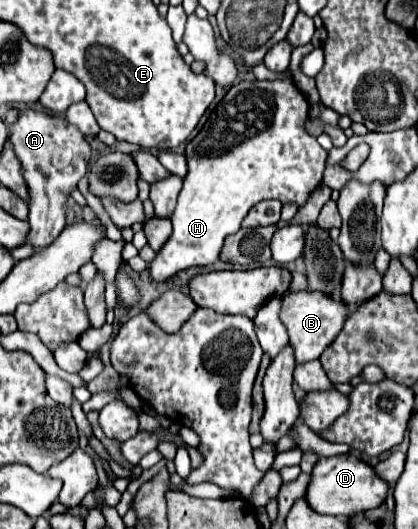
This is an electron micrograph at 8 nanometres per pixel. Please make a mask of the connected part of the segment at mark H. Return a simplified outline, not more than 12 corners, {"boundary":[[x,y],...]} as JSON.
{"boundary":[[243,79],[185,155],[155,281],[209,265],[263,199],[303,205],[327,151],[293,79]]}

